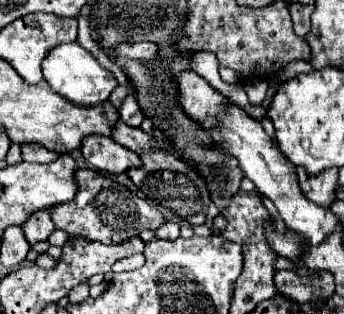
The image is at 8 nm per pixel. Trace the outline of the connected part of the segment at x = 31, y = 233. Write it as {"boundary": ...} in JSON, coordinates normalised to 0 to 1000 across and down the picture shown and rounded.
{"boundary":[[[122,669],[122,688],[116,688],[116,675],[99,675],[64,713],[64,732],[70,732],[70,752],[76,752],[76,764],[81,764],[87,783],[99,783],[116,764],[140,764],[140,752],[157,732],[157,713],[145,701],[145,675],[140,669]]]}

